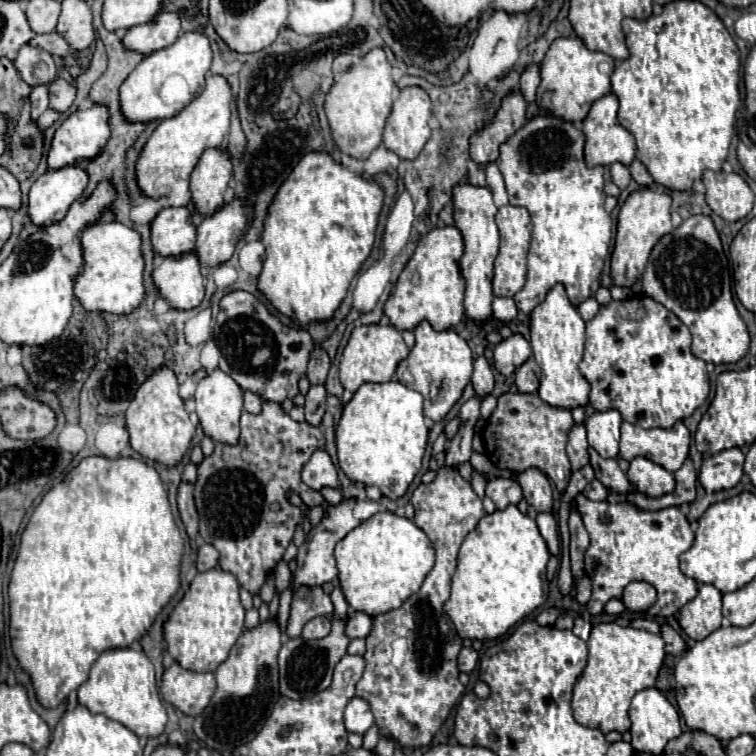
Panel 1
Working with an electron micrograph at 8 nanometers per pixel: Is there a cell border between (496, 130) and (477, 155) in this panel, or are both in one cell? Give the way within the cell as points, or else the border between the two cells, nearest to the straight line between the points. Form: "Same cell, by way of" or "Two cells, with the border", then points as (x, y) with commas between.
Same cell, by way of (479, 148)

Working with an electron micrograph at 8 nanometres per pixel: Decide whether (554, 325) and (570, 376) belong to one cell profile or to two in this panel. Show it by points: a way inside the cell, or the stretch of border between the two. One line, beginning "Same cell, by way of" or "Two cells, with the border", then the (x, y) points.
Same cell, by way of (568, 349)

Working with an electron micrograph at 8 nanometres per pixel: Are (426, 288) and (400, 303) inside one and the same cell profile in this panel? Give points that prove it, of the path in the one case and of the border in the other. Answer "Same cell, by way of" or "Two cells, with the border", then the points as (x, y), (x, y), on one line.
Same cell, by way of (402, 302)

